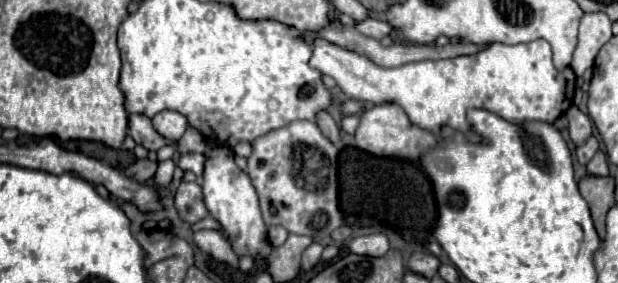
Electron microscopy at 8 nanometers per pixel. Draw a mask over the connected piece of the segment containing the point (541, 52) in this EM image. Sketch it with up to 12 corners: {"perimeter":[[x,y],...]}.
{"perimeter":[[314,38],[312,68],[416,126],[470,108],[554,122],[576,76],[546,40],[382,68]]}

